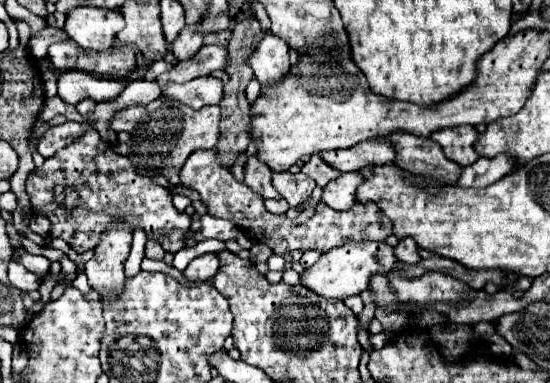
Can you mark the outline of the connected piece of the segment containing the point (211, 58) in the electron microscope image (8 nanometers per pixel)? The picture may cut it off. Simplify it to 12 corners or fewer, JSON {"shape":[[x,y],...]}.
{"shape":[[202,46],[190,60],[178,62],[158,76],[168,82],[188,82],[210,76],[226,64],[226,48]]}

